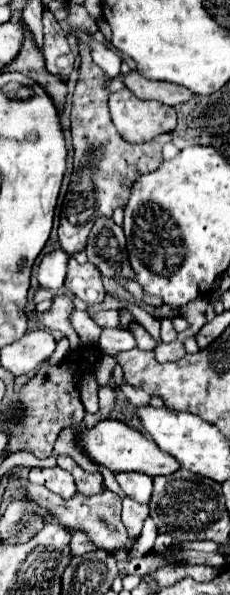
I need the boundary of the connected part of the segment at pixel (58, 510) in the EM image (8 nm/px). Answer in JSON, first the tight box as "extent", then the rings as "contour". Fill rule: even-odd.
{"extent":[20,481,130,551],"contour":[[[20,481],[20,489],[30,495],[42,509],[50,511],[50,517],[54,517],[60,525],[74,529],[74,531],[86,531],[88,537],[102,549],[114,551],[116,547],[130,545],[126,527],[120,521],[120,497],[104,487],[100,495],[80,495],[76,493],[72,499],[62,499],[60,495],[54,495],[52,491],[46,491],[42,485],[32,485],[30,481]]]}

